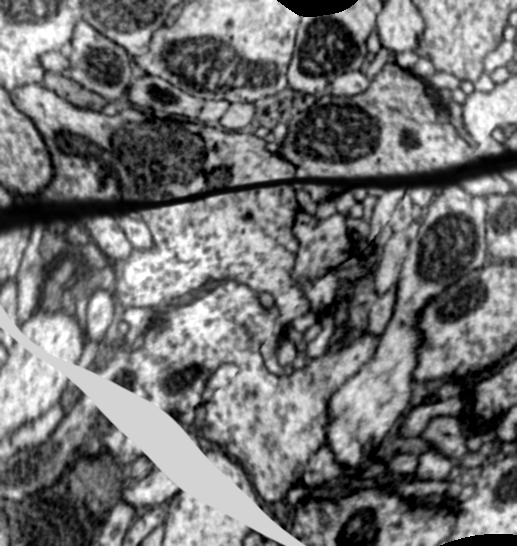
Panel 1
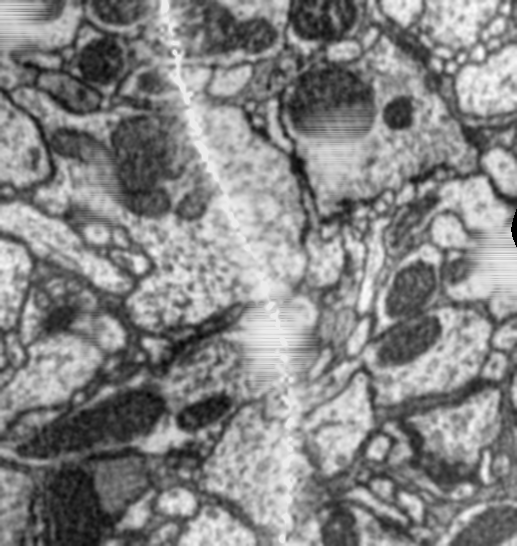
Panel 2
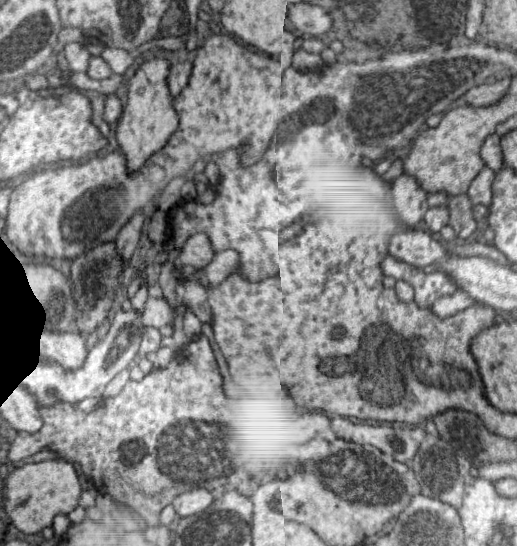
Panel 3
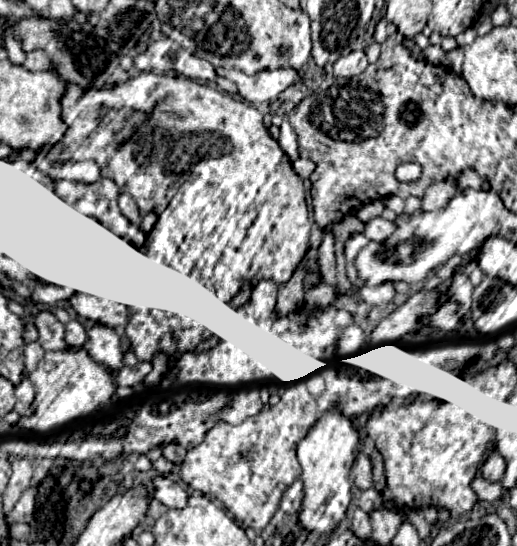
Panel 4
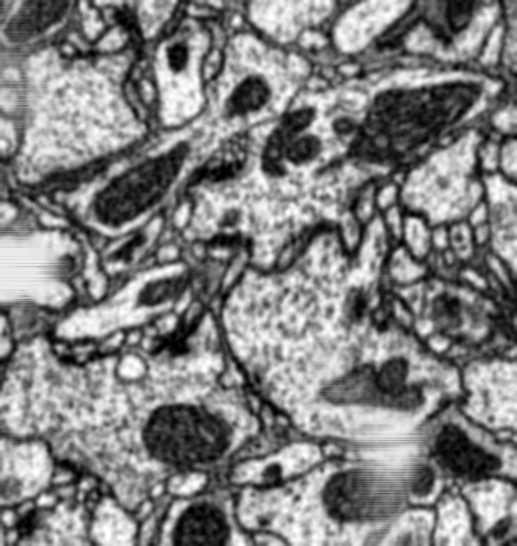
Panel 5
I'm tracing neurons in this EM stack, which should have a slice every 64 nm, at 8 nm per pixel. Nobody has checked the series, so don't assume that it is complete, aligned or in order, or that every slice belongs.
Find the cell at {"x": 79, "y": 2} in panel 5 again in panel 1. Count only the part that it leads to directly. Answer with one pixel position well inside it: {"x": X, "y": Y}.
{"x": 433, "y": 466}

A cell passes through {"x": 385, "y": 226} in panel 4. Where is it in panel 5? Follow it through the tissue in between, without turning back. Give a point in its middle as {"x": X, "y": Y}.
{"x": 166, "y": 323}

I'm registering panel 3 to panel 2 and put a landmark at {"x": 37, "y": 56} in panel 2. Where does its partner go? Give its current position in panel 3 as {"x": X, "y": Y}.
{"x": 499, "y": 474}

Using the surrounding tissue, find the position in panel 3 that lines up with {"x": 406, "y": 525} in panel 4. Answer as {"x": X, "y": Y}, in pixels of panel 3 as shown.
{"x": 75, "y": 65}

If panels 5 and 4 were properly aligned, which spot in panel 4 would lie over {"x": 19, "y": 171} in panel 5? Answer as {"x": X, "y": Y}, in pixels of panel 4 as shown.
{"x": 513, "y": 367}

